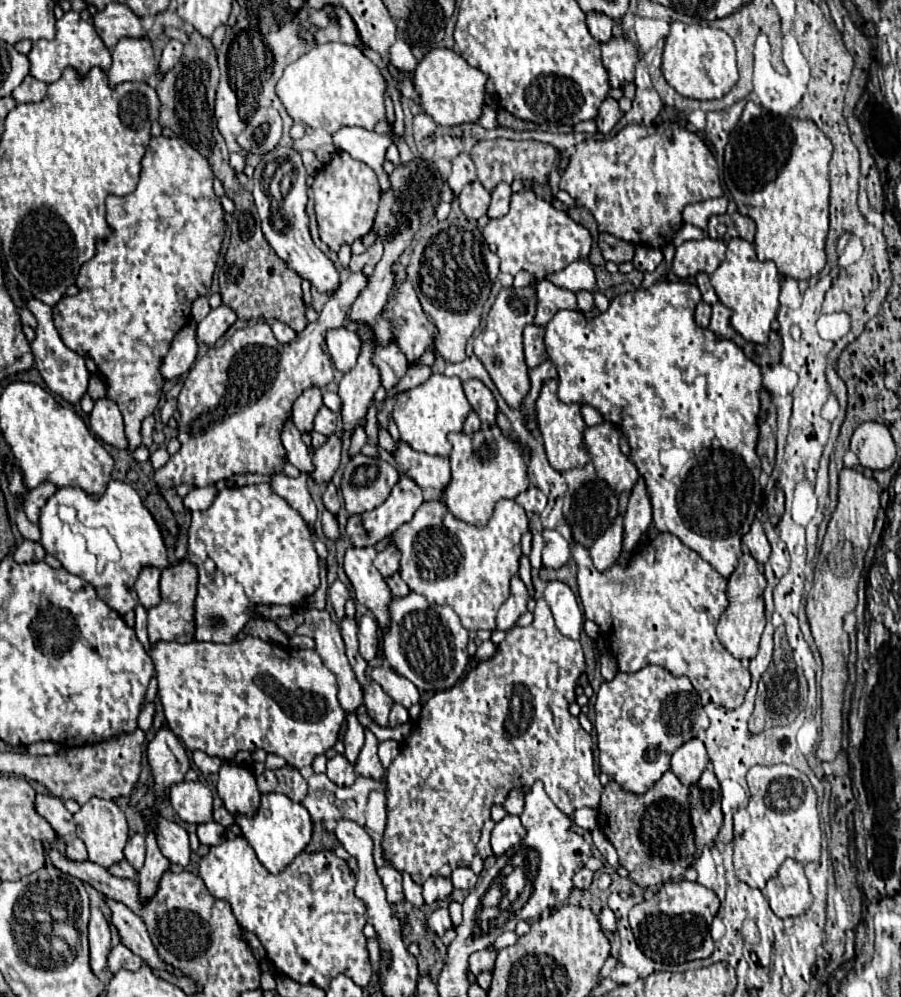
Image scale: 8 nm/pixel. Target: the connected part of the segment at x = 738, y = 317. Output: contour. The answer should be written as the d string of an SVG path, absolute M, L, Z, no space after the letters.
M733 238L727 244L727 258L721 262L721 266L711 274L711 284L715 286L715 292L719 300L733 310L731 326L735 332L739 332L745 342L753 344L765 344L771 322L777 316L779 308L779 288L781 278L773 262L761 262L755 254L755 246L743 238Z

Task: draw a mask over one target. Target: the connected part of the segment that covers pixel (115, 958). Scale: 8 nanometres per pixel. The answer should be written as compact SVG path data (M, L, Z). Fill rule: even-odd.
M117 944L111 954L109 954L109 970L115 974L117 970L125 968L125 970L139 970L143 964L143 960L139 956L135 956L127 946Z

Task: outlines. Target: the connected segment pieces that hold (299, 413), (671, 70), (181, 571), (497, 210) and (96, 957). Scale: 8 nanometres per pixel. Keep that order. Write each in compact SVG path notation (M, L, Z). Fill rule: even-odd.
M317 386L307 388L293 404L293 422L295 422L297 430L311 432L313 430L313 418L321 406L323 406L321 390Z
M673 22L671 32L665 38L663 50L663 74L665 80L687 98L715 100L723 98L739 80L735 62L735 44L725 30L711 28L707 24L683 24Z
M181 560L171 564L161 572L161 602L149 610L147 618L147 632L151 642L191 642L195 634L193 622L193 602L197 594L197 570L191 562Z
M501 182L499 186L495 186L495 190L491 192L491 204L489 204L489 218L501 218L509 212L509 200L511 200L511 186Z
M97 906L91 908L89 920L89 948L91 948L91 970L99 974L107 968L107 954L111 948L109 924Z

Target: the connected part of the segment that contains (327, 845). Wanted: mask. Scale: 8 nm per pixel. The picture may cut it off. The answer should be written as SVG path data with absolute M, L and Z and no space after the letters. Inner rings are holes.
M321 822L313 824L313 840L307 844L307 852L317 852L317 850L335 850L339 846L339 840L335 838L333 832L325 830Z

